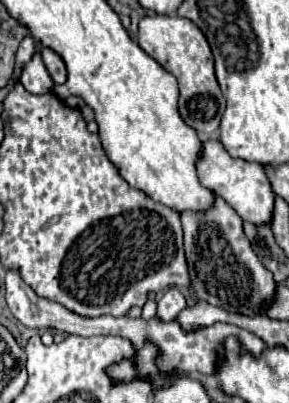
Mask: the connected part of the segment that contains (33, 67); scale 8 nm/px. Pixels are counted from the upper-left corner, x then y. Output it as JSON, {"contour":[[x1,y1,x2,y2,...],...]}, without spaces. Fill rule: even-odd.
{"contour":[[36,54,24,68,22,78,20,78,22,86,30,92,30,94,46,94,54,90,54,82,40,58,40,54]]}

